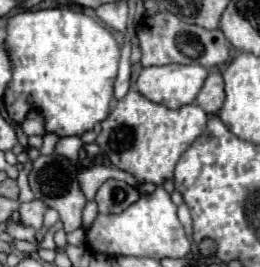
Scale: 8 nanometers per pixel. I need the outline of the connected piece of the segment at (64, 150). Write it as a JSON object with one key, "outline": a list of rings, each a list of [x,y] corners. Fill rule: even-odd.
{"outline":[[[70,136],[70,138],[60,138],[60,142],[56,144],[56,152],[60,156],[66,156],[74,162],[78,162],[78,150],[82,146],[82,140],[78,136]]]}

